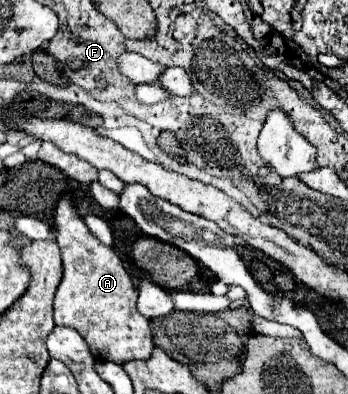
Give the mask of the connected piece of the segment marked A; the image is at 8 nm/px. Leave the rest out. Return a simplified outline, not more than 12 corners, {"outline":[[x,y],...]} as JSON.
{"outline":[[64,192],[56,324],[98,360],[148,360],[154,342],[114,248]]}

